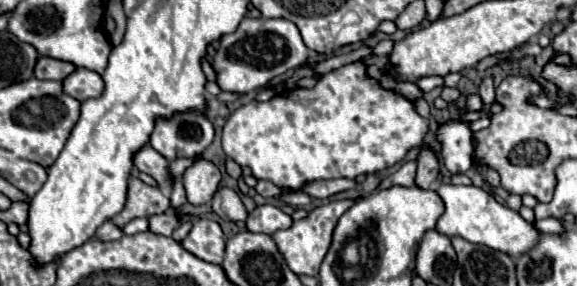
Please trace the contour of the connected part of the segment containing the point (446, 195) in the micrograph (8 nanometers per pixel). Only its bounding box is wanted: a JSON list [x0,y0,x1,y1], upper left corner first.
[436,185,540,257]

